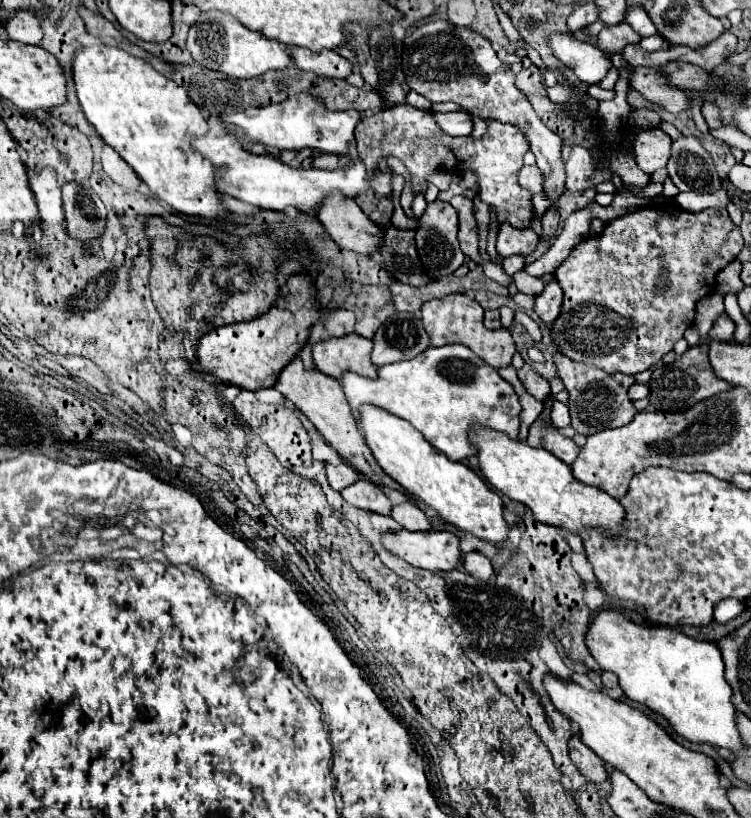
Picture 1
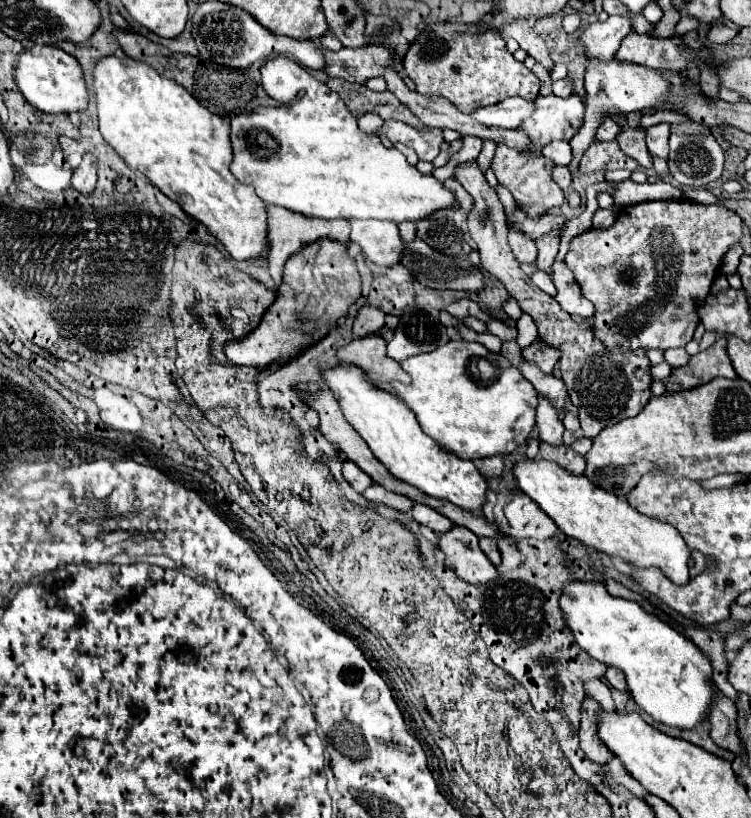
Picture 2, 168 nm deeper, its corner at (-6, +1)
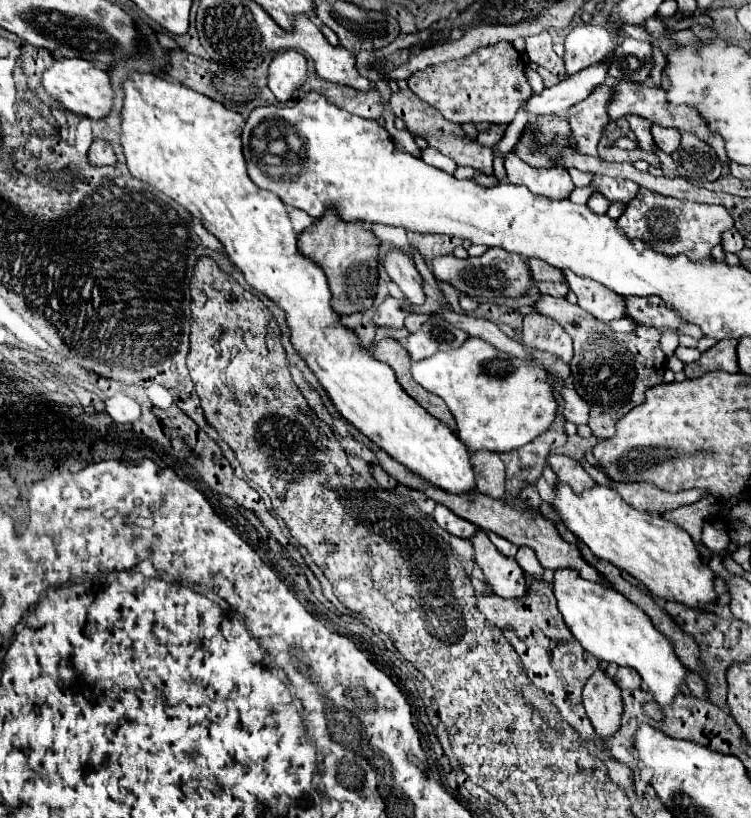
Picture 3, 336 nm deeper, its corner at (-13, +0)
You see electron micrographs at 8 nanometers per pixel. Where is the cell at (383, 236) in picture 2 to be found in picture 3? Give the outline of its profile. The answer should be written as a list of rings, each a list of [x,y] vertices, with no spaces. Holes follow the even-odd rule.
[[[387,250],[387,254],[381,258],[381,266],[389,274],[389,278],[401,288],[401,292],[409,298],[411,304],[425,302],[425,294],[421,288],[421,276],[409,254]]]

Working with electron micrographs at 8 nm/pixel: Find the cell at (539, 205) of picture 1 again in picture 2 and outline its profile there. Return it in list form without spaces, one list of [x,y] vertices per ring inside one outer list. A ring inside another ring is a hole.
[[[590,59],[584,75],[584,87],[586,87],[586,115],[584,125],[580,127],[574,141],[570,141],[574,149],[574,159],[568,165],[568,169],[574,173],[578,169],[582,153],[592,145],[596,129],[602,125],[604,119],[614,119],[616,113],[628,115],[628,113],[640,113],[640,111],[674,111],[670,101],[670,83],[654,69],[646,69],[632,63],[622,63],[616,59],[610,61],[596,61]]]

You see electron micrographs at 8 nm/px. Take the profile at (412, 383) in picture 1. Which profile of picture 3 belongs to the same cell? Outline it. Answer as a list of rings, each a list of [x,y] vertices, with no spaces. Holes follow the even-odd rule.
[[[467,338],[465,344],[455,350],[437,352],[425,360],[413,362],[411,372],[425,390],[439,396],[447,404],[451,416],[455,418],[455,434],[471,452],[511,452],[515,448],[521,448],[543,434],[555,418],[557,402],[551,394],[547,370],[541,364],[527,364],[511,358],[509,354],[501,354],[481,338]]]

